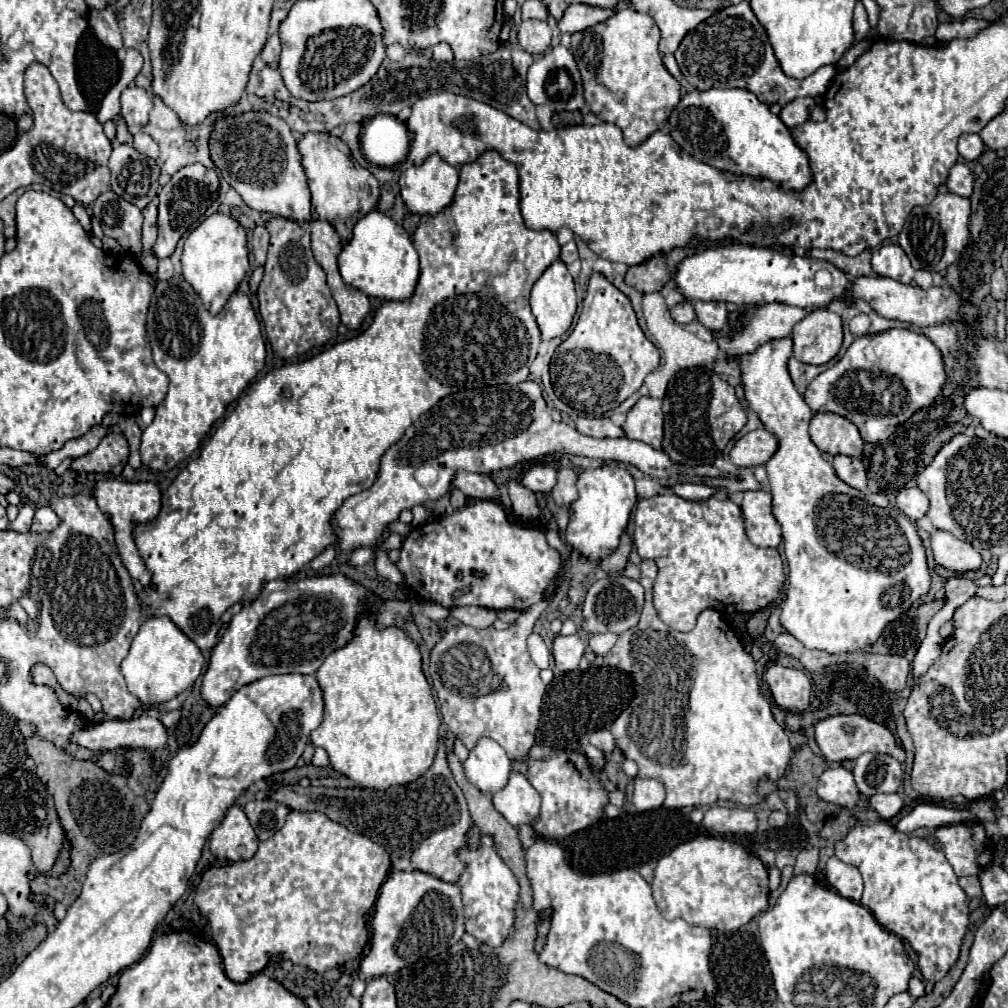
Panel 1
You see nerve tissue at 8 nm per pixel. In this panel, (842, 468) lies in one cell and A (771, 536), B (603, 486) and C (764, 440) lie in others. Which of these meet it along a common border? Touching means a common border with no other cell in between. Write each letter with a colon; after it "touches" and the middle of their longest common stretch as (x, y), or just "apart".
A: apart
B: apart
C: apart

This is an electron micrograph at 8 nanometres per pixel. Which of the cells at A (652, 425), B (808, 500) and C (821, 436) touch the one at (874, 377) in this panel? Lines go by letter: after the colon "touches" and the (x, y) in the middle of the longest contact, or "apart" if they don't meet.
A: apart
B: touches (807, 404)
C: touches (843, 417)

